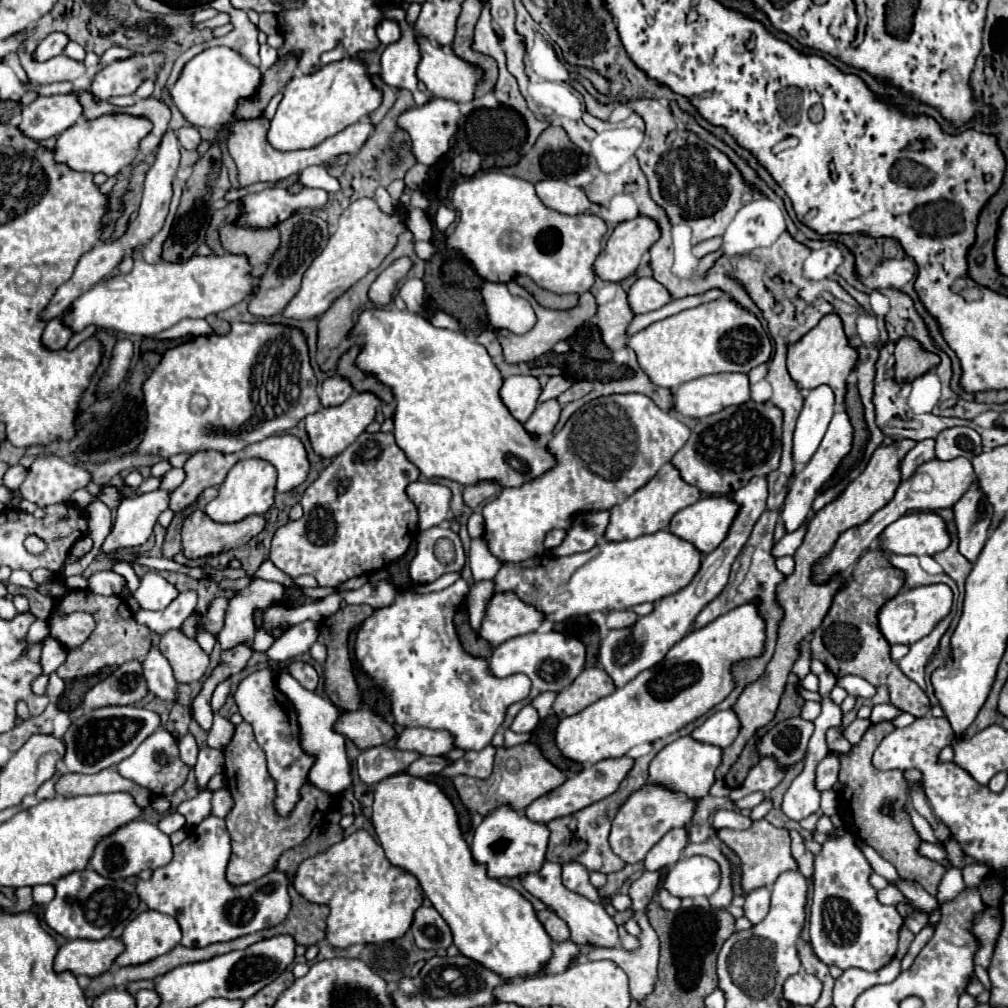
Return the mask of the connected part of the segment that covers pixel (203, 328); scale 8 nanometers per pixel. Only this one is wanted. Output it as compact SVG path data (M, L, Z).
M182 320L178 322L176 326L164 330L158 338L184 338L184 336L206 336L206 334L212 334L213 330L210 328L210 324L206 320Z

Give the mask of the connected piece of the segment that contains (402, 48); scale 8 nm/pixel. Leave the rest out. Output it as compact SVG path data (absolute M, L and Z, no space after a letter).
M382 6L382 16L386 20L398 22L402 36L394 44L388 44L382 54L382 80L396 88L412 90L417 106L422 106L430 100L426 93L418 89L416 68L420 64L420 46L418 46L418 32L414 24L406 22L406 10L400 6Z

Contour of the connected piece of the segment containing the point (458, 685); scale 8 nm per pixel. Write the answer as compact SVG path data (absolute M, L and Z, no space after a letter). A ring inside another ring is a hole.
M460 578L442 592L432 594L410 594L404 592L388 608L378 608L370 618L366 618L356 634L354 656L360 662L362 670L374 678L378 686L384 688L386 698L392 704L392 714L396 724L406 728L434 728L448 730L454 736L456 748L464 750L482 750L490 744L492 736L504 722L506 710L510 704L524 700L530 694L530 680L524 674L512 674L506 678L496 678L490 670L486 658L472 656L462 648L462 642L456 634L454 614L468 598L470 586Z

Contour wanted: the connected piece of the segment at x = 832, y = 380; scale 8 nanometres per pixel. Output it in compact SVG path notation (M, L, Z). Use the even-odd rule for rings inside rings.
M836 312L826 314L818 326L814 326L802 340L790 346L788 350L788 372L800 388L816 388L828 384L836 394L836 410L844 408L846 398L846 378L858 362L858 350L850 346L848 336L844 334L844 324Z

